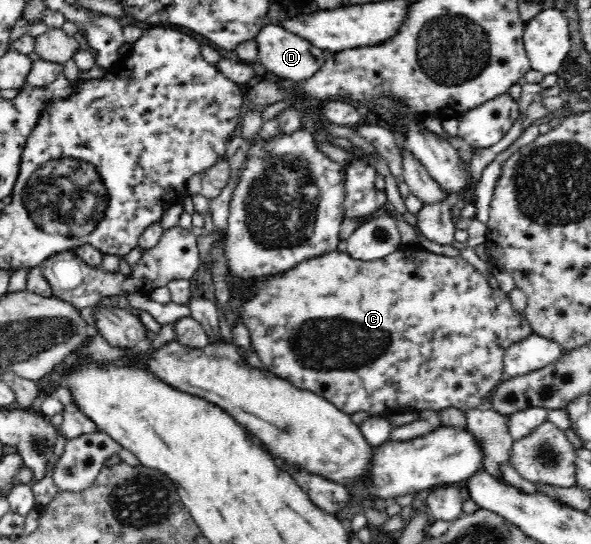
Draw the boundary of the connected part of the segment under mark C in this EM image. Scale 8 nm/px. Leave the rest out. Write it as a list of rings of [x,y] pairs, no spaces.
[[[401,248],[387,257],[373,261],[353,259],[347,252],[331,251],[327,255],[307,259],[295,269],[259,279],[259,290],[252,292],[252,299],[246,302],[244,311],[245,324],[249,329],[253,350],[259,355],[264,368],[271,374],[285,379],[301,391],[315,392],[323,399],[333,403],[339,411],[351,415],[365,411],[370,415],[388,413],[414,408],[417,410],[441,410],[456,407],[460,410],[486,405],[490,393],[501,382],[503,359],[507,348],[534,334],[532,326],[523,313],[519,313],[509,299],[508,293],[493,287],[485,275],[460,256],[448,256],[433,253],[427,249],[411,250]]]

